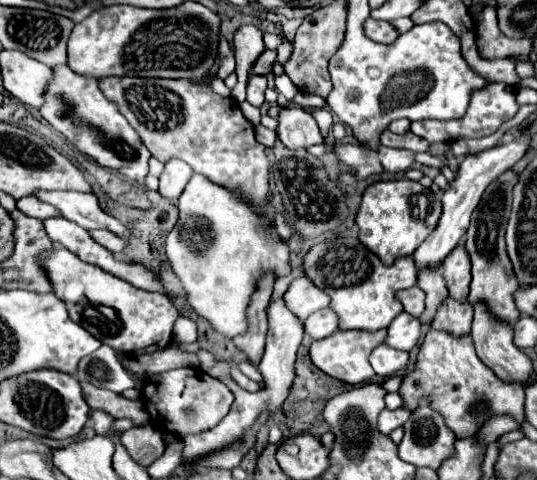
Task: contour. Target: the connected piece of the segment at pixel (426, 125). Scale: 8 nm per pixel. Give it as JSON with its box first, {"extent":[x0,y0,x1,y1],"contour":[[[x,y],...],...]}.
{"extent":[411,84,519,144],"contour":[[[489,84],[487,88],[475,92],[471,98],[471,104],[467,108],[467,114],[461,120],[421,120],[421,122],[411,122],[411,132],[417,134],[419,138],[431,142],[445,142],[451,144],[455,140],[469,140],[469,138],[485,138],[491,136],[499,130],[499,126],[507,120],[513,118],[519,110],[519,104],[515,100],[515,88],[507,84]]]}

